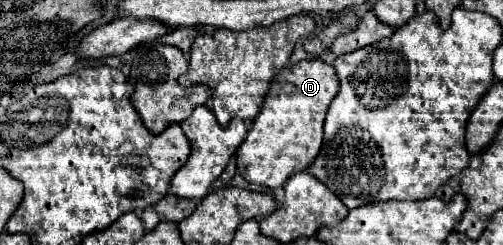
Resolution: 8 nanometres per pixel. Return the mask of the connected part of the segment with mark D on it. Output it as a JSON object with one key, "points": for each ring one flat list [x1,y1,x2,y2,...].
{"points":[[320,58,300,60,280,70,270,84,260,114,236,152,240,174,252,184,280,188,292,174,306,170,322,146,324,116,336,94,336,72]]}

